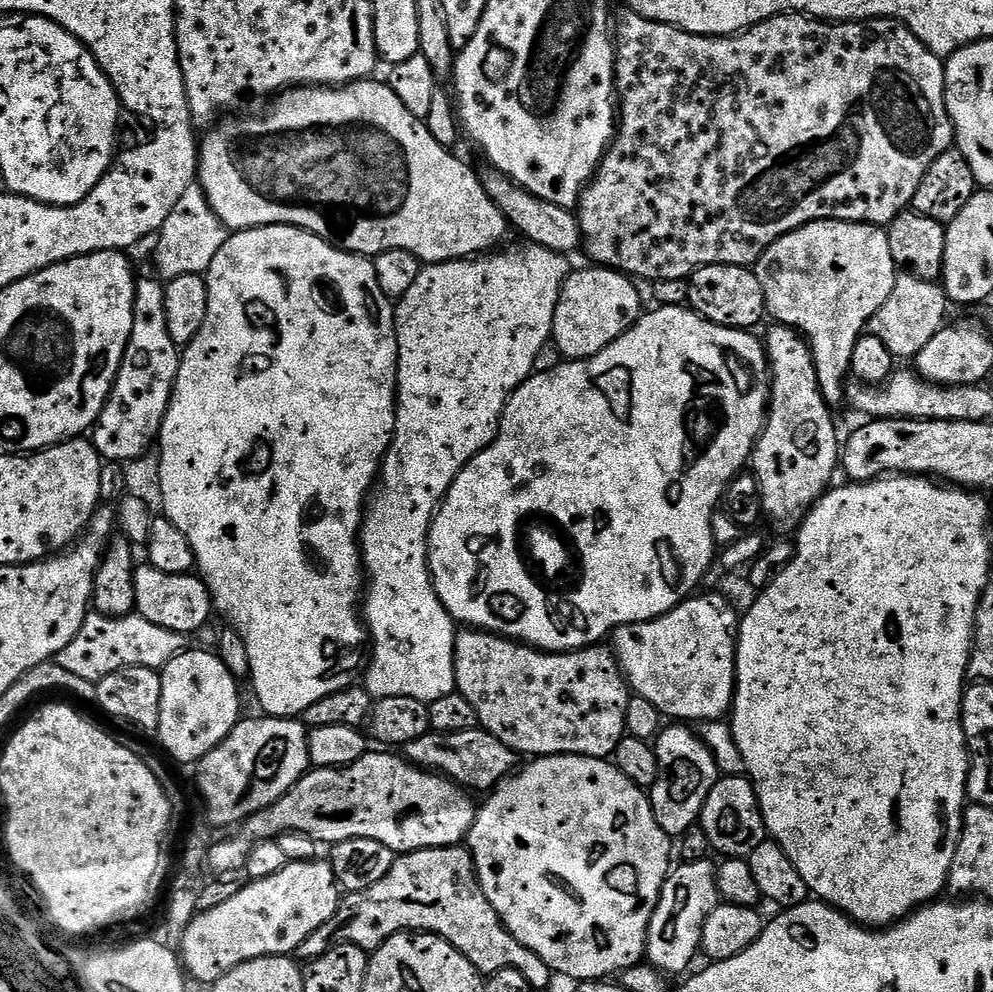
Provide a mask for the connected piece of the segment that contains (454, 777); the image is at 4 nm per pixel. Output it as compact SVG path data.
M479 726L474 730L466 730L458 734L431 731L428 735L414 738L414 742L403 745L402 752L408 763L418 768L447 776L449 780L459 784L465 790L477 788L480 792L485 791L484 793L513 775L518 760L518 754L513 748L498 742L494 734L485 732Z

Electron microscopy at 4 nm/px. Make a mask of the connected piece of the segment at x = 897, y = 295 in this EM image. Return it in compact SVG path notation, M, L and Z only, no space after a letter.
M897 273L895 284L886 302L868 319L867 333L885 342L897 359L913 359L945 325L950 302L943 287L935 281L919 279L912 273Z

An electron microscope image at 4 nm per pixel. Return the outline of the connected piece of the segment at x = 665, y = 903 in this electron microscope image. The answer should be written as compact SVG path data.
M705 858L698 862L677 863L669 871L660 900L648 923L648 946L646 960L655 971L665 974L687 973L692 959L700 952L702 926L716 905L721 903L716 889L716 864Z

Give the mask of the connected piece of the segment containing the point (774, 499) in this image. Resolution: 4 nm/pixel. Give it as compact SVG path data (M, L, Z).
M773 323L771 327L762 336L770 369L770 407L764 421L764 431L756 439L756 447L752 450L750 471L760 487L760 506L766 520L772 523L776 534L792 534L804 523L804 517L813 504L829 491L833 483L832 475L838 472L842 460L842 440L836 437L836 424L832 421L833 409L829 408L820 393L812 345L789 324Z

